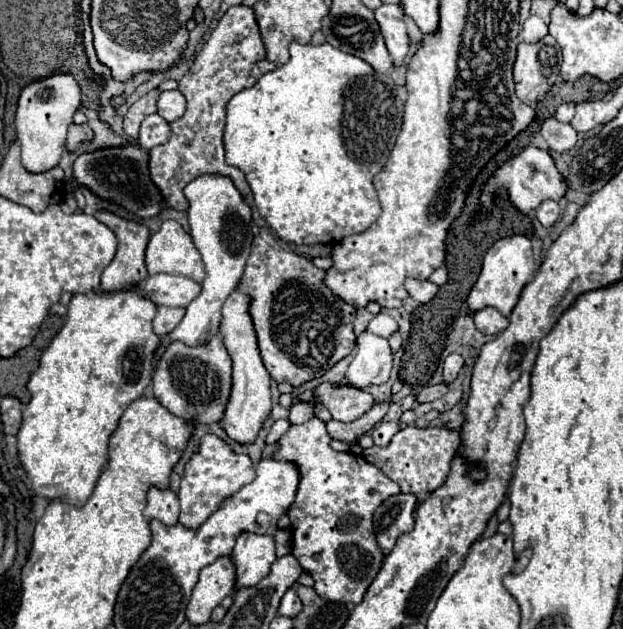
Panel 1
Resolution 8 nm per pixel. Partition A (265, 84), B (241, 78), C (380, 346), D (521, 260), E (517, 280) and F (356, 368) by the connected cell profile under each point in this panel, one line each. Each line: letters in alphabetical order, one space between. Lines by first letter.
A
B
C F
D E

